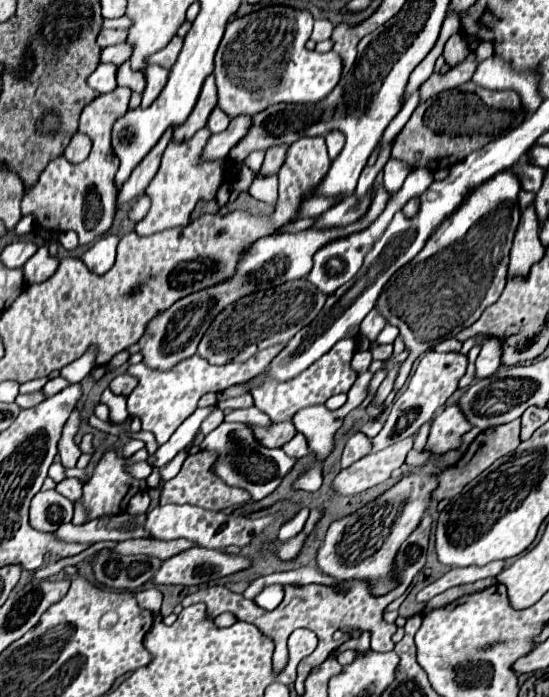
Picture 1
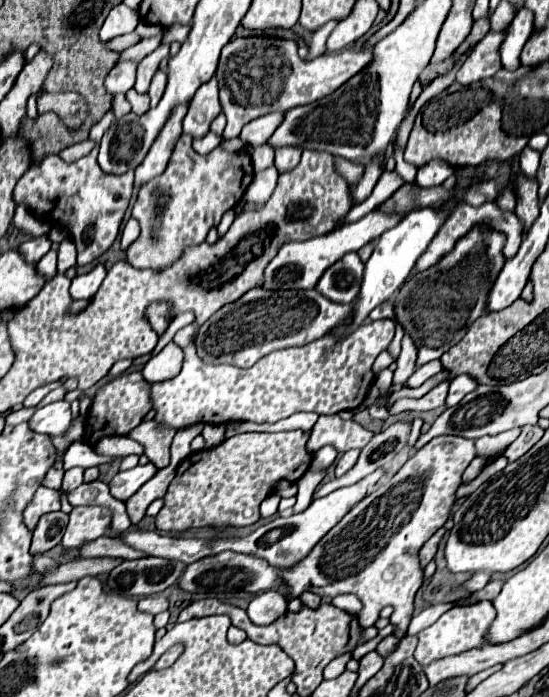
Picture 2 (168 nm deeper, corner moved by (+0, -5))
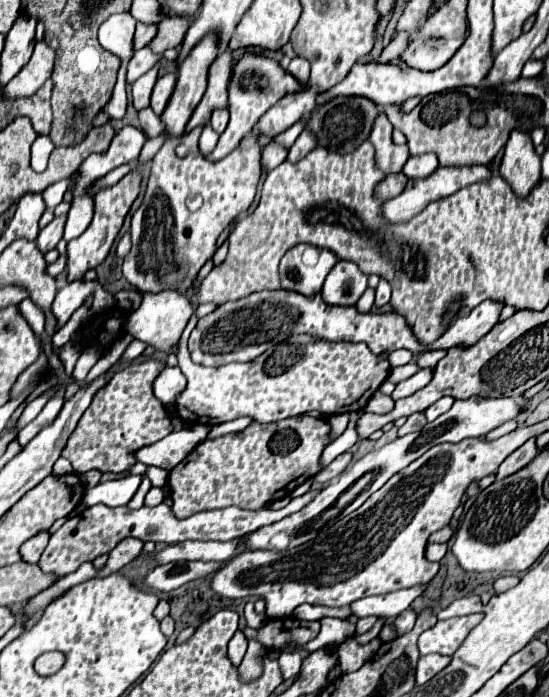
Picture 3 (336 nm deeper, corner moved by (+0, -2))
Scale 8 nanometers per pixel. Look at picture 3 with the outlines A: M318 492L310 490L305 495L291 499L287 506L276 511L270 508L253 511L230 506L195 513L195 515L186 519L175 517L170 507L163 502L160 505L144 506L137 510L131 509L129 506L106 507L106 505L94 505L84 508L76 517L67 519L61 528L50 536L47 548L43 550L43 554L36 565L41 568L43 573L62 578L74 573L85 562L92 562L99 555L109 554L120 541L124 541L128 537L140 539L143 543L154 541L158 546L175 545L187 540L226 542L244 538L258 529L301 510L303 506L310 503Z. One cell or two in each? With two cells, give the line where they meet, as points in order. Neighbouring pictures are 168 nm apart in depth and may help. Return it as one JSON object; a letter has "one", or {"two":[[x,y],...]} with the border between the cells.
{"A":"one"}

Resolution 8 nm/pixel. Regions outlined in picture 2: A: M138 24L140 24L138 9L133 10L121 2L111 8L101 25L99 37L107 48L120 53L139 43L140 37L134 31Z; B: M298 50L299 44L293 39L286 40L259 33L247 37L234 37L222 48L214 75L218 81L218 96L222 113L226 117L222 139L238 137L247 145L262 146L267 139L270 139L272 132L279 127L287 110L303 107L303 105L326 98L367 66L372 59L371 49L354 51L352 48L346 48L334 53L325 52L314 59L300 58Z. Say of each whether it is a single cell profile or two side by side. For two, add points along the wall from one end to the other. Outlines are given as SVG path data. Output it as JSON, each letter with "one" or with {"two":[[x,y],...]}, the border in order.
{"A":{"two":[[134,31],[117,35],[108,39],[105,43]]},"B":{"two":[[283,113],[272,111],[259,117],[254,117],[242,127],[238,137]]}}

